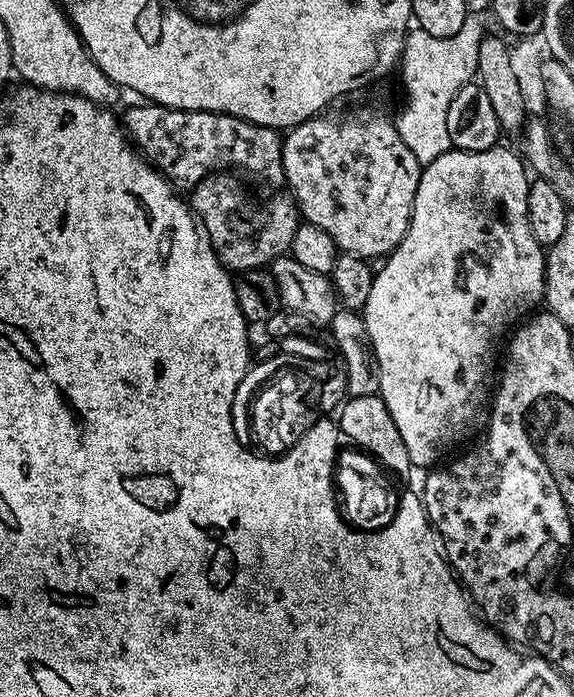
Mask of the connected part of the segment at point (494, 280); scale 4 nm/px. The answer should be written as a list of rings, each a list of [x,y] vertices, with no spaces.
[[[503,146],[482,150],[481,152],[449,150],[446,154],[434,158],[434,162],[427,164],[421,171],[420,182],[412,207],[410,226],[406,230],[402,242],[381,263],[385,264],[378,268],[378,271],[373,275],[370,298],[366,298],[362,309],[362,317],[365,330],[368,332],[368,343],[371,344],[375,371],[379,375],[378,394],[386,402],[386,410],[390,410],[390,418],[394,418],[394,426],[398,426],[398,434],[402,434],[402,442],[406,442],[406,450],[410,454],[413,469],[420,470],[420,468],[424,468],[423,470],[428,470],[439,465],[441,463],[440,455],[443,452],[448,452],[451,448],[466,443],[468,436],[474,435],[476,431],[479,433],[487,425],[490,411],[490,392],[489,389],[487,392],[484,388],[476,388],[476,380],[488,376],[492,372],[491,344],[503,334],[504,328],[509,327],[508,329],[511,329],[517,321],[527,317],[537,307],[537,305],[535,306],[536,303],[539,305],[544,299],[546,252],[530,230],[530,218],[528,217],[529,183],[530,176],[526,171],[523,159],[517,153],[515,156],[510,149],[503,148]]]

